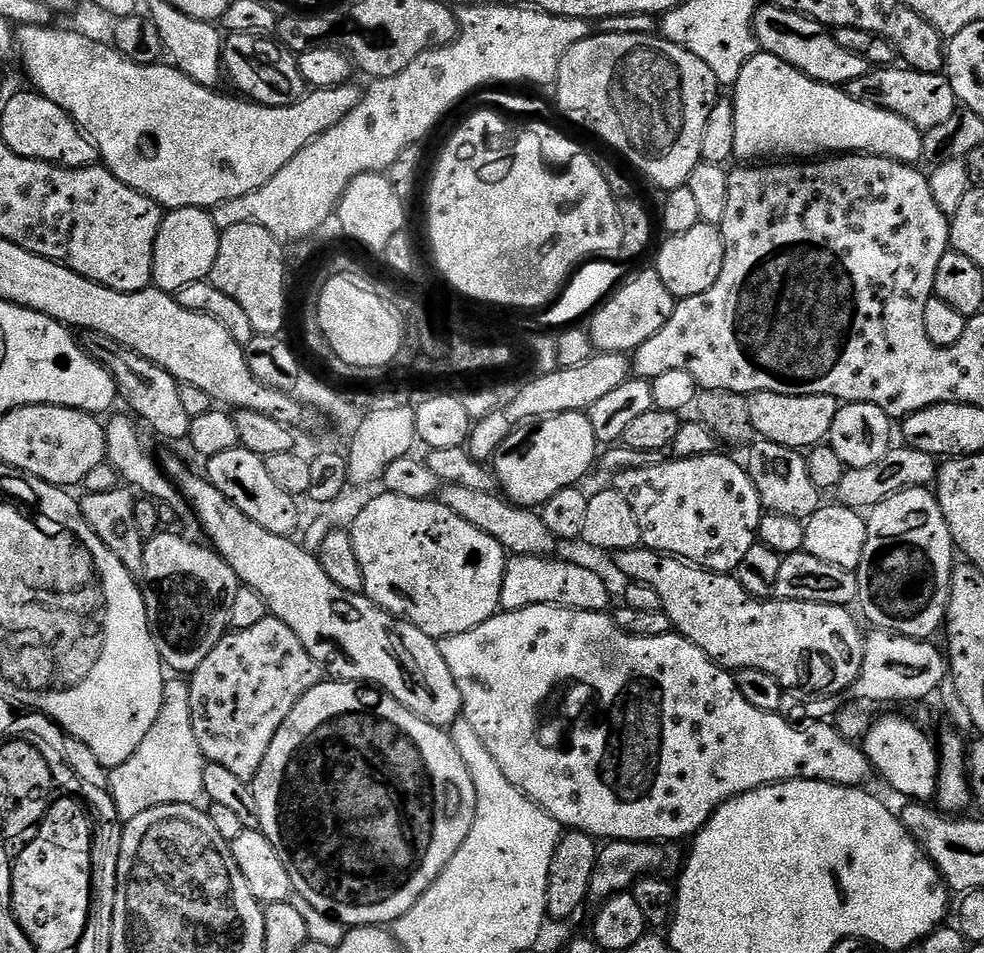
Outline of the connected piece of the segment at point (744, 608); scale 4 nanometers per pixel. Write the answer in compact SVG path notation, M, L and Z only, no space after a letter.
M643 546L617 552L614 560L625 581L645 584L657 592L673 629L722 668L762 670L786 690L801 688L808 692L804 694L847 693L862 670L866 636L860 633L861 621L856 621L848 608L775 598L759 600L742 590L735 575L710 572Z

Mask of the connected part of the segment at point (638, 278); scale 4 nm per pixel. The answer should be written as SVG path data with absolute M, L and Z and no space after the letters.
M655 267L642 268L633 271L591 313L590 335L592 347L597 353L622 352L631 354L635 352L638 346L642 346L642 342L646 342L646 338L654 338L654 334L658 334L658 330L662 330L662 326L666 326L670 314L676 308L677 297L672 296L670 290L666 290L666 282L662 282Z

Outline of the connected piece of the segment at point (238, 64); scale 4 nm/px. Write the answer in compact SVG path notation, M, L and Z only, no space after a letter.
M238 34L237 36L229 35L223 41L224 49L222 50L222 72L234 87L235 91L241 97L257 104L264 104L267 108L281 108L297 104L303 100L306 95L306 85L302 78L300 61L297 53L291 52L290 49L281 46L275 39L265 38L263 36L247 36Z

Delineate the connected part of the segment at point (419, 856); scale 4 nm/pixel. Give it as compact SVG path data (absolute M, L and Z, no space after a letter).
M335 678L327 682L313 686L300 699L298 706L290 710L286 722L278 726L278 734L274 734L274 742L270 742L270 750L266 750L262 766L258 766L258 774L250 787L260 811L259 831L264 832L274 850L278 850L278 858L282 858L290 874L295 895L310 902L314 910L322 910L322 914L332 916L345 926L388 926L402 918L402 914L422 898L426 889L440 877L450 858L458 854L458 846L466 842L466 834L470 834L470 826L474 826L476 817L474 782L470 782L470 770L466 770L466 762L462 762L458 750L454 750L452 737L445 729L435 728L423 716L414 714L402 706L402 702L375 686Z

